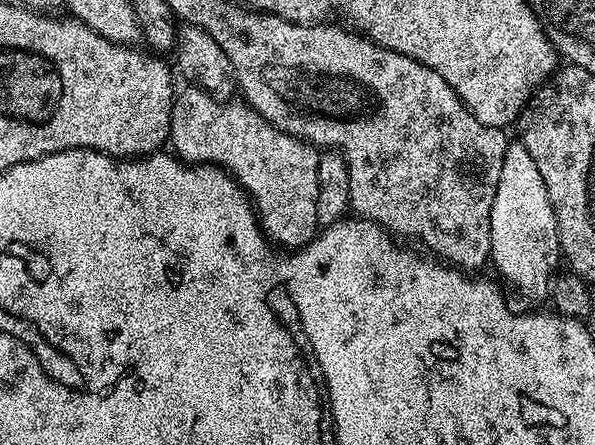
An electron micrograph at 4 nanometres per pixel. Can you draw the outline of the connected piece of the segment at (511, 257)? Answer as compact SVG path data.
M521 143L507 144L490 216L490 261L498 268L497 276L507 286L518 289L522 297L547 296L560 269L558 261L562 260L556 211L552 199L548 199L548 187L544 187L540 170Z

